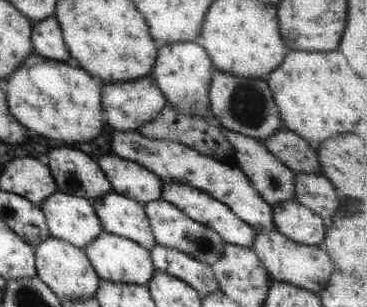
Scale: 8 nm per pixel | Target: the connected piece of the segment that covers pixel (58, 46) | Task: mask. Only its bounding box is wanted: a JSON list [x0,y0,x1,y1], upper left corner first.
[30,16,69,63]

